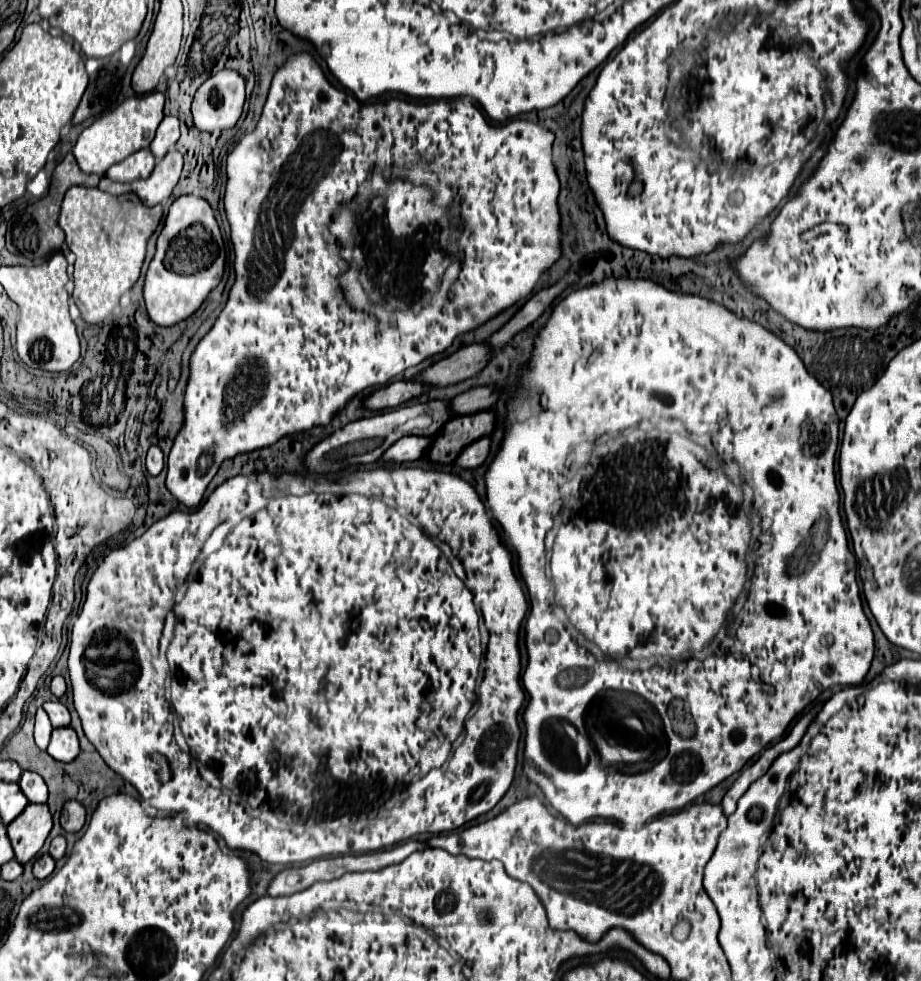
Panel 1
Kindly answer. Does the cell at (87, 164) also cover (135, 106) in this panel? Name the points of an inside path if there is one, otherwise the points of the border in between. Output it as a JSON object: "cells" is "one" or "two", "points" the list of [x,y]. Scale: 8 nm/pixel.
{"cells":"one","points":[[127,106]]}

